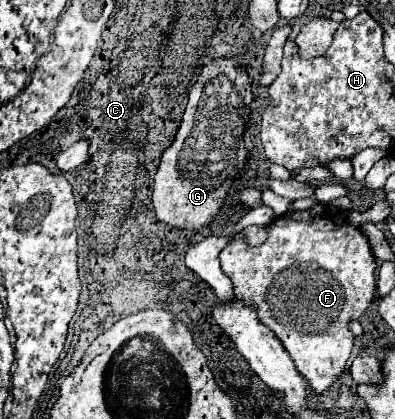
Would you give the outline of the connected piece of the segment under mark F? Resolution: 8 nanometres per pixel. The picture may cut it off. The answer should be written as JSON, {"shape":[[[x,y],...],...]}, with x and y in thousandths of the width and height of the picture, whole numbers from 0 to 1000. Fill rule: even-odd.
{"shape":[[[797,484],[787,499],[737,504],[691,523],[681,532],[681,566],[661,589],[630,589],[610,566],[565,594],[554,618],[565,652],[590,675],[595,709],[651,733],[661,771],[671,771],[716,819],[752,885],[803,938],[828,933],[868,885],[894,833],[884,766],[909,761],[909,752],[919,752],[944,714],[954,628],[939,604],[929,561],[909,542],[889,537],[868,504],[833,484]]]}

